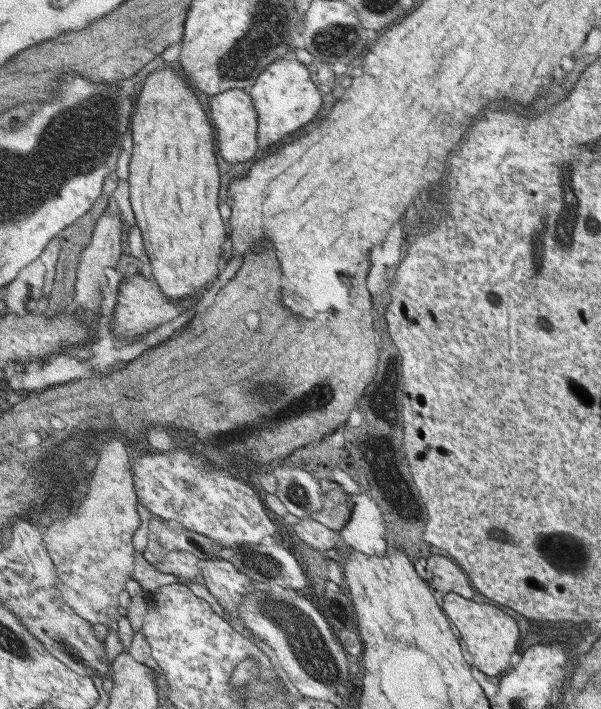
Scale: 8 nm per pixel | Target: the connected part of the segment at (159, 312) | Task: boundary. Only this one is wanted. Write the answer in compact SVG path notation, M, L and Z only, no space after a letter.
M133 276L131 280L127 280L127 284L121 286L118 290L119 298L116 309L114 310L114 323L111 324L110 329L114 336L119 336L119 340L129 340L145 332L152 331L152 329L165 324L171 318L179 316L186 308L190 308L196 303L197 298L184 298L179 300L171 300L164 294L159 292L159 286L155 280L147 280L143 276Z

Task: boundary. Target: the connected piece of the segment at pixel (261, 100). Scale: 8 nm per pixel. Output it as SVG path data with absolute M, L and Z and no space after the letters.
M295 58L276 59L263 69L246 90L257 111L257 144L258 149L265 148L283 136L295 132L305 122L313 120L321 106L321 94L315 84L309 80L309 72Z

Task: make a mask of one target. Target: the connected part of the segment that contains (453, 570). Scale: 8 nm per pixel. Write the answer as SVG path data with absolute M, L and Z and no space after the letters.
M430 555L421 571L428 576L431 586L438 593L452 592L463 598L475 598L475 590L471 588L467 575L451 560L441 555Z

